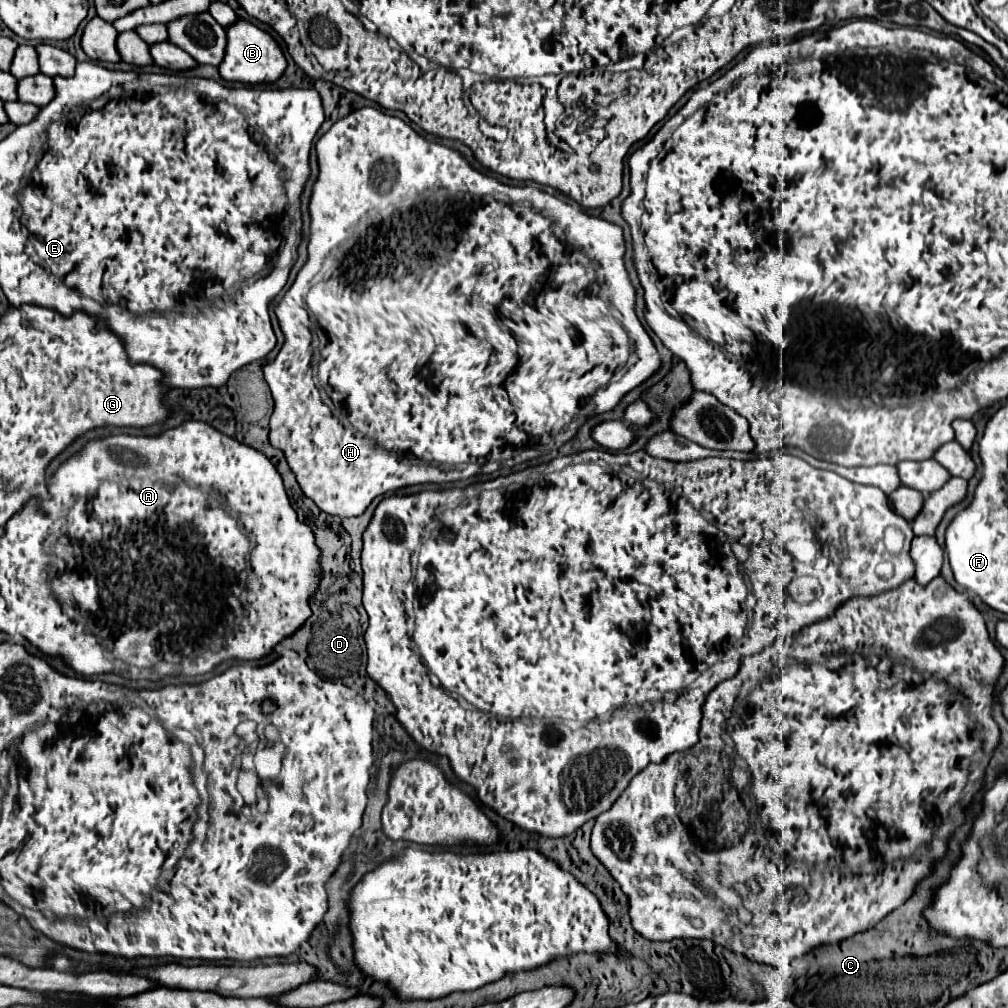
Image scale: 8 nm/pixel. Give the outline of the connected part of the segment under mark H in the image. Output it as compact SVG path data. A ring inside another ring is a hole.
M363 107L349 113L345 119L339 119L325 135L319 137L315 149L319 175L313 183L313 193L309 201L309 257L307 263L299 269L293 287L285 293L279 307L275 309L279 327L285 335L285 343L277 357L263 367L263 377L267 377L265 381L275 401L275 409L269 419L269 443L285 453L285 459L295 473L299 487L321 511L337 517L359 517L365 513L375 497L399 491L415 483L467 480L481 472L489 475L497 471L497 463L503 461L511 468L516 463L529 461L529 457L541 457L551 447L559 447L571 441L579 427L587 421L587 417L615 409L629 391L645 383L661 369L661 355L635 313L637 291L631 285L625 267L625 241L623 229L619 225L599 217L591 217L583 213L577 205L571 205L551 193L543 193L537 187L513 189L509 185L501 185L493 177L473 169L463 153L441 143L427 141L399 117L387 115L375 107ZM309 321L315 323L315 331L321 333L319 355L323 359L317 363L319 383L329 393L333 403L345 407L349 425L355 431L345 431L341 421L333 417L333 411L323 405L321 395L317 395L317 385L313 387L313 351L312 340L309 339ZM333 377L337 379L337 385L331 385ZM403 455L411 457L411 461L407 459L401 465ZM479 459L485 459L486 462L480 465Z

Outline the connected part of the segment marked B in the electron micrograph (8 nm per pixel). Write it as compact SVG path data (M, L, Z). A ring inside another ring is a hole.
M239 19L239 23L235 23L233 27L229 27L227 53L225 53L223 63L219 65L219 75L223 81L239 81L245 85L275 83L285 73L285 69L287 69L287 59L283 51L279 49L279 45L275 43L275 39L267 31L243 19Z

